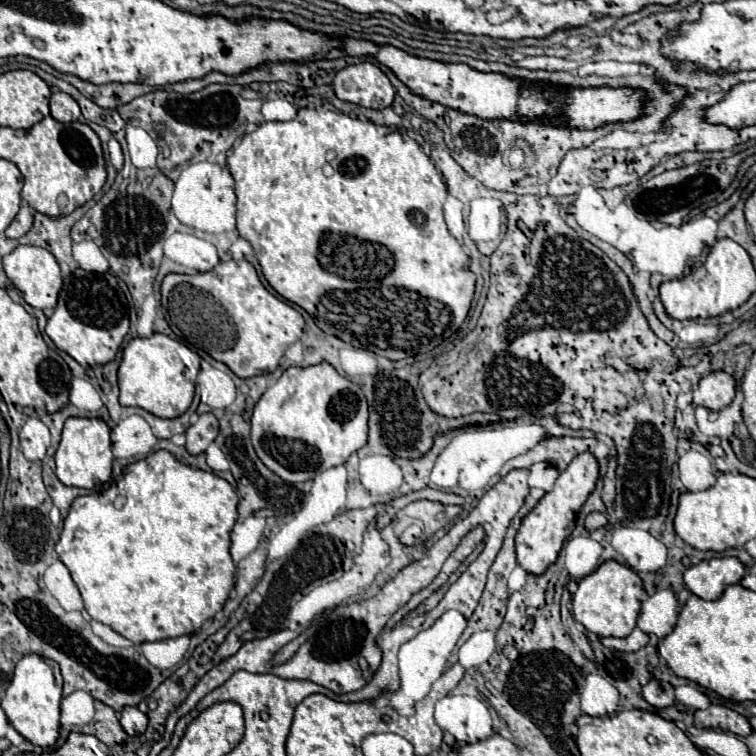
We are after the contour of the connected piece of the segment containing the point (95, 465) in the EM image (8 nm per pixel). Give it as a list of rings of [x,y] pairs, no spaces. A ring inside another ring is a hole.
[[[68,418],[54,460],[56,460],[56,476],[62,484],[78,488],[104,486],[110,480],[114,460],[110,428],[102,418]]]

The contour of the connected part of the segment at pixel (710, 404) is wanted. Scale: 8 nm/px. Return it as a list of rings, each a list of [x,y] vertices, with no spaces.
[[[710,372],[700,378],[698,388],[694,390],[694,404],[706,406],[710,410],[722,410],[734,400],[736,382],[726,372]]]

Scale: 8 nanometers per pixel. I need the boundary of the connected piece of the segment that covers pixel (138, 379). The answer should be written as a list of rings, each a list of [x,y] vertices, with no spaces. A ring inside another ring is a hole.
[[[152,334],[150,338],[134,338],[124,348],[118,368],[120,404],[140,406],[158,418],[182,416],[194,398],[194,382],[200,372],[200,356],[178,340],[166,334]]]

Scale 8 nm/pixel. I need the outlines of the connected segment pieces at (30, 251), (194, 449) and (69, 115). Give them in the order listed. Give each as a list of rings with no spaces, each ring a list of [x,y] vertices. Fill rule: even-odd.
[[[18,246],[8,256],[4,256],[4,270],[10,282],[22,292],[22,298],[30,306],[40,308],[40,310],[56,306],[58,292],[62,288],[62,274],[60,274],[60,266],[56,258],[48,250],[36,248],[36,246]]]
[[[212,412],[200,414],[198,422],[186,430],[186,450],[190,454],[202,454],[218,434],[218,420]]]
[[[54,90],[52,92],[52,98],[50,98],[50,114],[52,114],[54,120],[60,120],[60,122],[82,120],[78,102],[70,94],[66,94],[62,90]]]

